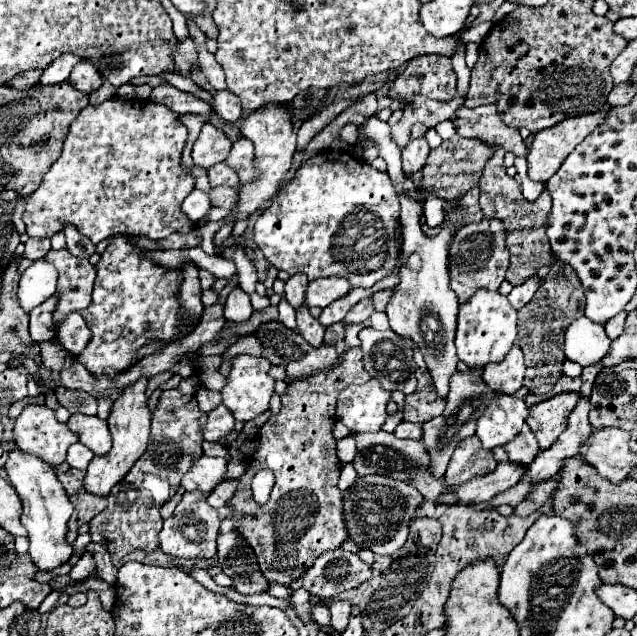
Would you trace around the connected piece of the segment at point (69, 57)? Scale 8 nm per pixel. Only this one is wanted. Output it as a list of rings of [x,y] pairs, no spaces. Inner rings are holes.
[[[64,54],[62,58],[56,58],[40,76],[38,84],[58,84],[58,82],[64,82],[68,78],[68,74],[72,72],[72,68],[80,62],[78,56],[74,54]]]

